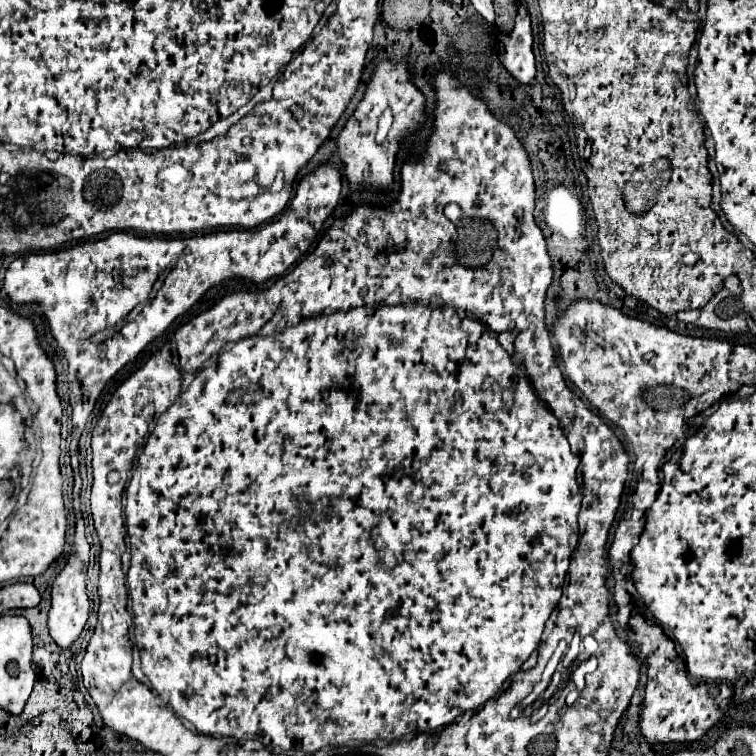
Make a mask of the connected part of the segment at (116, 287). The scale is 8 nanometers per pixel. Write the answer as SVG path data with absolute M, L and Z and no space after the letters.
M319 166L305 174L299 184L295 198L289 202L287 210L273 222L259 226L259 230L221 230L201 236L187 238L157 238L157 236L137 236L133 232L113 232L107 238L95 242L83 242L71 248L55 252L31 252L27 256L15 258L5 274L5 292L13 302L37 302L49 320L51 332L57 344L63 348L69 362L69 386L71 386L72 435L70 443L70 463L73 470L73 507L77 522L73 554L69 556L65 568L53 582L51 590L51 610L49 610L49 634L57 646L69 648L89 618L89 596L87 590L90 561L90 544L85 538L85 526L80 510L82 479L79 472L78 440L83 432L85 420L91 414L95 400L103 386L181 314L185 314L211 286L231 278L241 276L255 284L267 282L285 274L313 244L315 236L321 232L323 222L331 216L341 194L341 174L337 168Z

